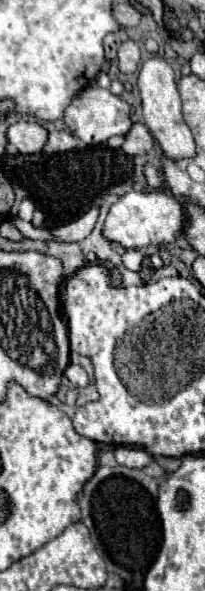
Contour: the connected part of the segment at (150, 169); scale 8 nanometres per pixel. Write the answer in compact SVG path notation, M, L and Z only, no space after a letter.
M146 165L144 173L146 173L146 181L148 181L150 187L154 187L154 189L162 189L164 183L162 183L162 179L160 179L160 175L158 175L158 169L156 169L154 165Z

